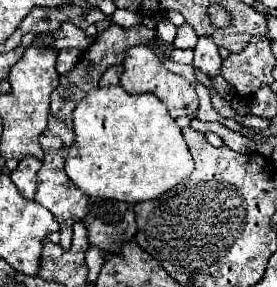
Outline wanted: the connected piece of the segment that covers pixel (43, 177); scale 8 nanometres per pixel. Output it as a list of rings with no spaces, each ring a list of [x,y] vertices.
[[[111,24],[109,28],[105,28],[101,34],[97,34],[93,46],[89,46],[87,50],[81,52],[81,58],[77,62],[77,66],[73,70],[69,70],[67,74],[61,74],[59,76],[59,86],[53,90],[51,94],[51,106],[49,106],[49,120],[47,120],[47,128],[45,132],[41,134],[41,146],[45,150],[45,158],[43,158],[43,166],[37,174],[37,194],[35,194],[35,200],[39,204],[43,204],[53,216],[55,220],[59,222],[59,234],[61,234],[61,246],[63,248],[69,248],[71,246],[71,238],[73,238],[73,224],[83,220],[85,214],[89,212],[87,210],[87,194],[83,194],[71,180],[69,176],[65,174],[63,166],[65,166],[65,158],[67,158],[67,152],[69,152],[69,144],[73,142],[73,122],[71,122],[71,116],[73,116],[73,110],[77,106],[77,102],[91,90],[91,88],[97,88],[99,86],[99,80],[103,76],[103,72],[109,68],[109,66],[115,66],[115,64],[121,64],[125,60],[125,52],[135,46],[135,44],[143,44],[143,42],[149,42],[155,38],[155,32],[145,28],[143,24],[135,24],[131,28],[121,28],[117,24]]]

